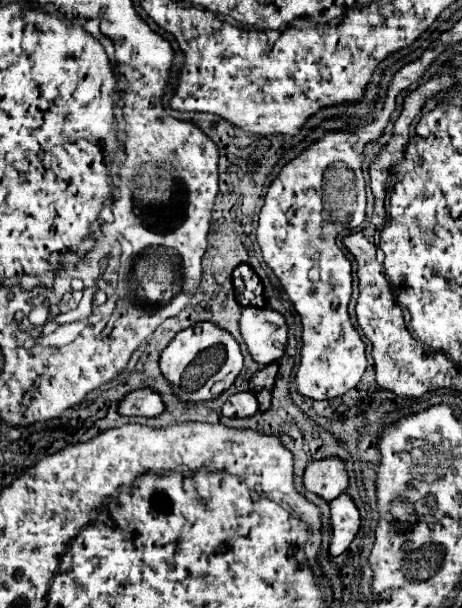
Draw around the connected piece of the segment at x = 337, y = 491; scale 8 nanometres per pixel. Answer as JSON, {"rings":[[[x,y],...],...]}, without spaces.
{"rings":[[[324,458],[308,464],[304,472],[304,488],[316,496],[332,502],[348,488],[348,472],[338,458]]]}

